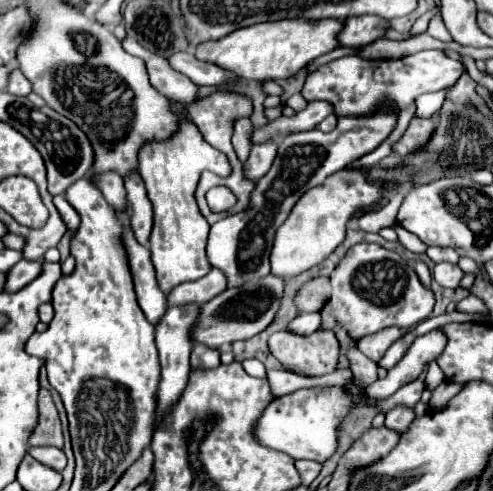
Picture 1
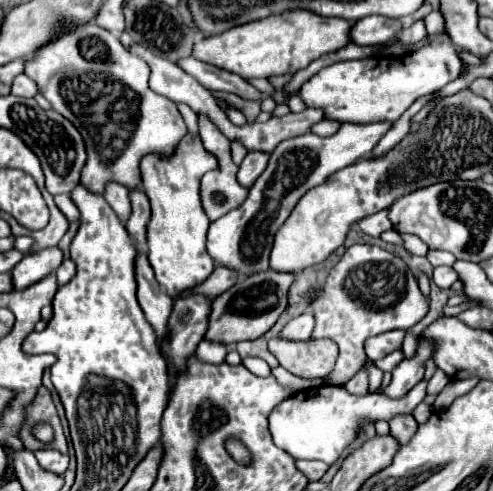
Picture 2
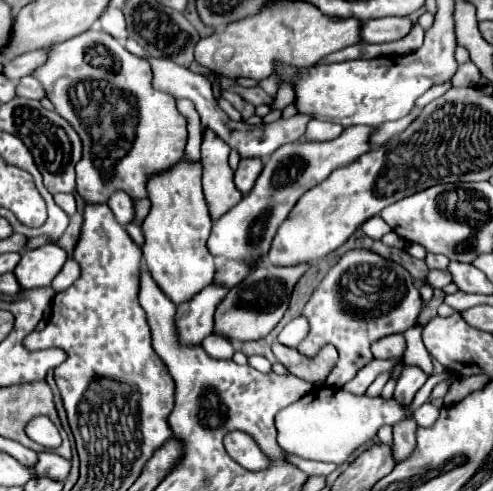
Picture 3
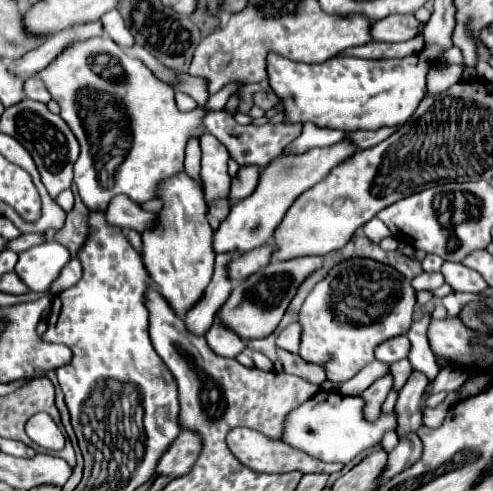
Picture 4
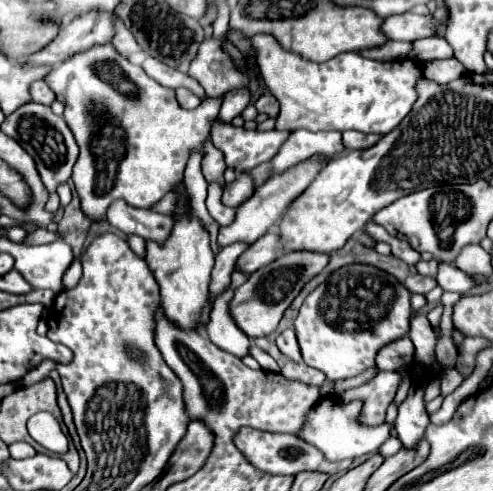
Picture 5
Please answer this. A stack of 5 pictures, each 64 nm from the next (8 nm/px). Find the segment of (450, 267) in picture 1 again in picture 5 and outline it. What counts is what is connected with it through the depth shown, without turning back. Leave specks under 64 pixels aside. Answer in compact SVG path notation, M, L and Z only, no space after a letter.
M422 274L406 278L404 284L408 286L410 292L418 292L418 294L428 294L432 288L438 286L438 282L436 282L434 276L422 276Z

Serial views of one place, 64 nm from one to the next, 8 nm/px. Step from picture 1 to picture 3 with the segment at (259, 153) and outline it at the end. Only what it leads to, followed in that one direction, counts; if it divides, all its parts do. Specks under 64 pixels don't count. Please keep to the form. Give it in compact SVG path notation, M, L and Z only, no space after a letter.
M242 158L240 166L234 174L234 182L240 188L240 192L248 194L252 190L252 184L256 182L256 176L260 176L264 168L264 162L260 158Z

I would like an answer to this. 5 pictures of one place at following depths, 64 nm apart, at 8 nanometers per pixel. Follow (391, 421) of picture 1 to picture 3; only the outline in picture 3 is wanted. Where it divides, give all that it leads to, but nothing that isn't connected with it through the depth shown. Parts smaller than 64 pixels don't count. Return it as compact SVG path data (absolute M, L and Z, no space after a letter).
M404 418L400 422L396 422L394 426L394 458L402 460L404 456L408 456L410 448L416 444L416 428L418 424L410 418Z

